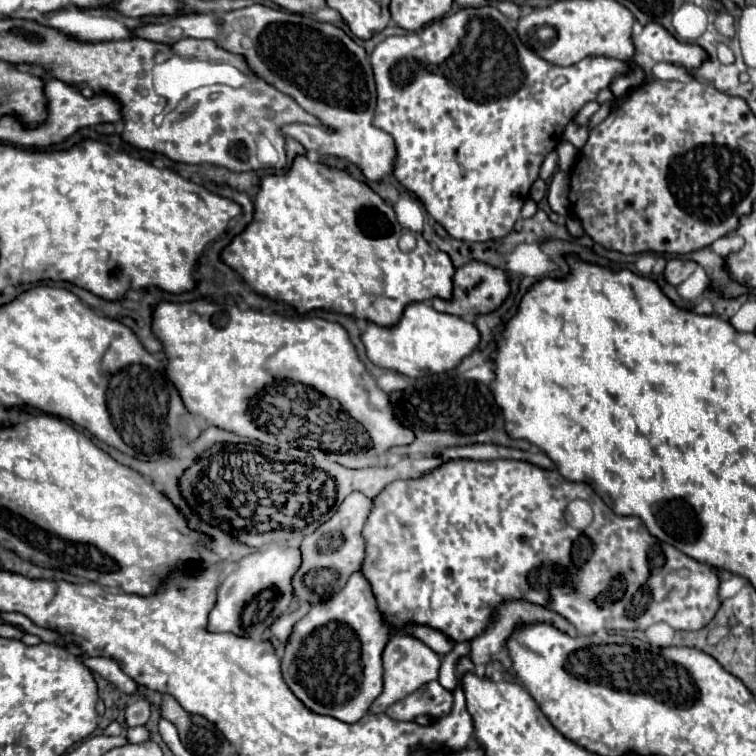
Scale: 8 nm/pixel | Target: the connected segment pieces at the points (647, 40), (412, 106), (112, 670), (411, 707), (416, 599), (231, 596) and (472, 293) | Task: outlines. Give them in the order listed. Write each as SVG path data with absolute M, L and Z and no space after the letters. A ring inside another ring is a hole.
M658 23L646 25L644 31L638 37L634 37L634 45L636 45L634 59L644 69L646 75L650 75L652 65L660 61L680 65L686 71L696 69L696 65L704 61L704 49L700 49L694 43L678 41Z
M490 5L460 9L454 15L446 15L442 19L426 25L424 31L402 35L402 37L388 37L376 45L374 53L370 55L370 63L374 69L374 79L376 79L376 89L378 89L378 107L374 113L374 125L388 131L396 141L398 157L396 157L394 177L422 201L422 205L426 207L430 217L434 221L438 221L454 239L468 241L468 243L482 243L482 241L498 239L512 231L516 219L520 217L520 209L522 209L524 201L528 199L528 191L530 191L532 183L538 179L538 169L540 169L544 157L556 149L558 141L562 141L564 127L574 119L574 115L580 111L580 107L584 103L594 101L600 89L606 89L616 75L628 71L626 63L622 63L618 59L610 59L610 57L586 57L570 67L558 67L554 63L548 63L542 57L538 57L532 49L528 49L518 39L516 25L504 13L500 13L496 7L490 7ZM404 61L412 61L412 63L408 63L406 71L410 71L410 73L406 73L406 75L404 75L404 71L400 73L400 69L406 67L406 65L400 65Z
M86 657L84 663L86 663L92 671L100 673L104 679L108 679L110 683L114 683L120 691L124 691L124 693L128 693L128 695L140 695L140 689L138 689L138 685L136 685L136 681L134 681L132 677L128 677L128 675L120 669L120 665L118 665L116 661L104 659L104 657Z
M430 681L422 685L418 691L388 707L386 715L390 715L396 721L412 721L418 715L446 717L452 711L452 703L454 693L444 689L438 681Z
M456 459L456 461L442 463L440 467L436 467L434 471L426 473L420 479L394 481L374 499L374 507L372 507L372 513L366 519L362 537L366 541L366 557L364 557L364 563L362 563L360 571L368 579L368 583L372 585L372 593L376 597L378 611L382 613L384 621L394 629L402 629L404 625L410 625L410 623L426 625L426 627L432 627L432 629L444 633L454 643L472 641L478 635L482 635L486 631L486 627L492 623L492 617L494 617L496 609L502 605L502 601L510 601L510 599L524 599L528 603L546 607L546 609L562 615L564 619L568 619L578 629L578 633L588 633L588 635L592 635L600 629L608 629L608 631L646 629L648 625L652 625L656 621L664 621L664 623L672 625L674 629L696 631L696 629L702 629L708 621L712 621L712 617L716 615L716 609L720 607L720 601L718 601L718 575L714 573L714 569L710 565L698 563L696 559L680 553L676 547L672 547L664 541L658 541L656 537L652 537L648 533L648 529L644 527L644 523L638 517L620 517L620 515L616 515L594 493L594 489L588 483L572 483L572 481L564 479L556 469L540 469L540 467L536 467L532 463L526 463L526 461ZM572 499L584 499L592 505L594 521L584 531L578 531L578 529L570 527L564 519L564 509Z
M268 545L254 555L240 561L238 569L232 571L218 587L218 599L210 611L208 631L210 633L234 633L238 637L260 639L268 625L272 625L290 605L292 599L292 573L300 567L298 549L280 549L278 545Z
M470 261L464 267L456 269L452 301L442 303L442 301L432 299L432 307L440 313L450 313L450 315L456 315L456 317L474 319L476 315L486 315L486 313L500 309L502 303L508 299L508 295L510 295L510 277L504 269L482 263L482 261Z

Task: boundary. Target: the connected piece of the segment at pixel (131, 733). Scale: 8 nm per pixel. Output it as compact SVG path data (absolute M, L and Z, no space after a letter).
M145 726L127 728L126 737L132 743L144 743L146 739L150 739L150 731Z

